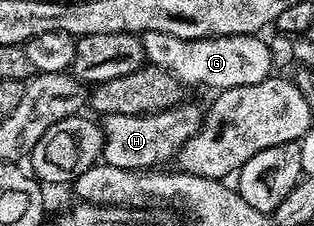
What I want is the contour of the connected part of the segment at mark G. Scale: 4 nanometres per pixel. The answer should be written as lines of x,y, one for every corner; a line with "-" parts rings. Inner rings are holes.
145,32
141,36
143,49
147,60
156,68
164,68
170,72
176,80
187,84
200,84
203,88
215,88
214,90
226,90
237,86
253,86
253,82
261,82
272,75
273,67
270,62
270,46
262,35
237,34
236,36
206,36
200,40
186,40
177,38
173,34
161,34
160,32

